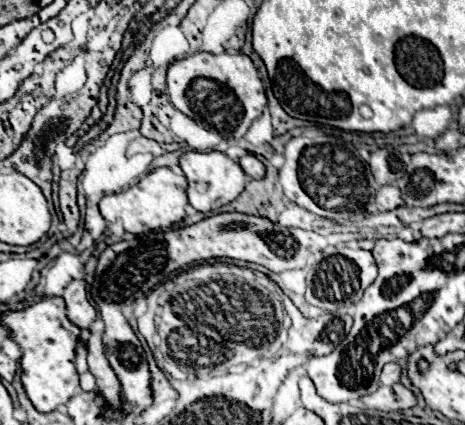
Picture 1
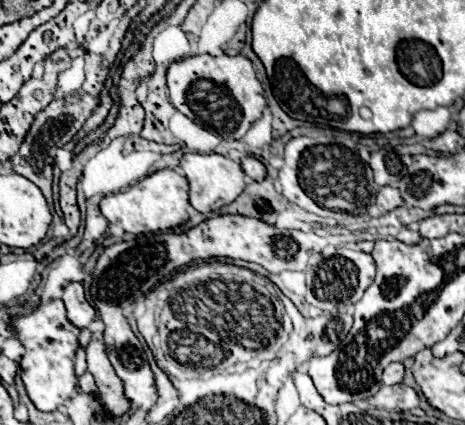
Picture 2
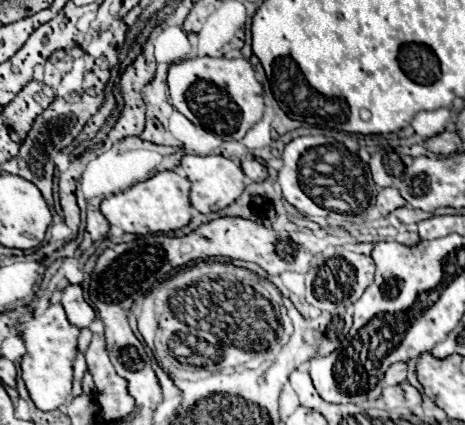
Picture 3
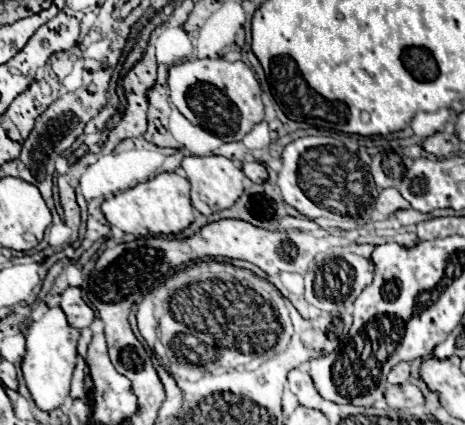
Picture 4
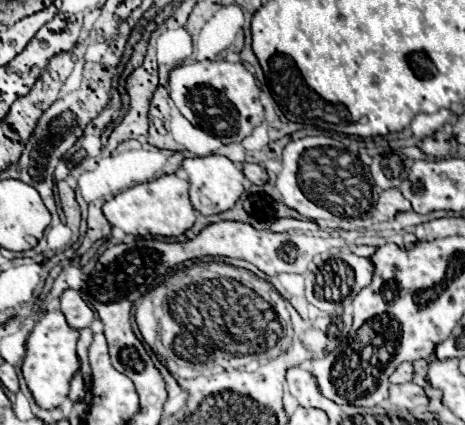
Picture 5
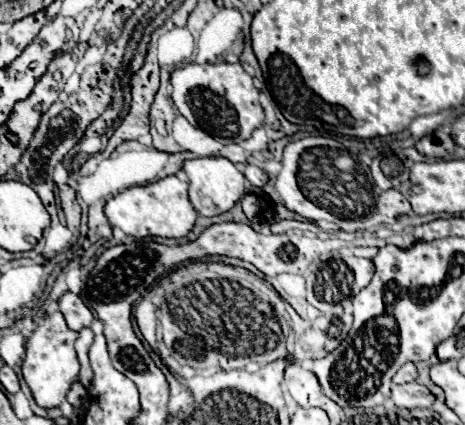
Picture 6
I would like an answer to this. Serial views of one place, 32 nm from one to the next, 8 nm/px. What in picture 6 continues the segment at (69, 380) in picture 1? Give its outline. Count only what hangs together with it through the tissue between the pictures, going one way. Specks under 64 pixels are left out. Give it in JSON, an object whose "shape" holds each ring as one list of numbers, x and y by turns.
{"shape":[[60,312,46,316,44,322,32,332,32,336,26,342,26,358,22,364,22,374,26,384,32,390,32,396,38,406,42,408,56,408,66,400,66,394,70,386,78,380,80,362,76,358,74,342,78,338,78,332,70,330,64,322,64,316]]}

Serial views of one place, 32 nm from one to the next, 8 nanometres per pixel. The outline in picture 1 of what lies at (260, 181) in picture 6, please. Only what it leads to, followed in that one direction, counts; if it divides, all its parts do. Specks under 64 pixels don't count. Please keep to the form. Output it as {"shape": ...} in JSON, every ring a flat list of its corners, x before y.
{"shape":[[246,154,246,156,242,156,242,158,240,158,240,166,242,166,242,170,244,170,250,178,254,178,254,180,264,178,264,174,266,174,264,164,262,164,254,154]]}

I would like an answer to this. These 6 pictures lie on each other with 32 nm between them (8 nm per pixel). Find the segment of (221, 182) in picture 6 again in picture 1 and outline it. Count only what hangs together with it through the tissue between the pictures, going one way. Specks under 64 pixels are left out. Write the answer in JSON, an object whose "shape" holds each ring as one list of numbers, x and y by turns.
{"shape":[[184,152,180,168,188,178,188,200,198,212,210,212,232,202,246,186,246,174,240,164,222,152]]}

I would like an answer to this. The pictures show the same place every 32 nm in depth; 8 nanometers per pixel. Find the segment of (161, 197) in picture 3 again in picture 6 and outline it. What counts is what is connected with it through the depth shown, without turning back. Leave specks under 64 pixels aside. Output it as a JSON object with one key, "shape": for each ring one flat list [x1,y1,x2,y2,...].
{"shape":[[166,176,146,186,128,188,122,194,110,198,106,202,104,212,112,226,120,228,122,232,134,238,146,238,146,236,184,238,192,230,198,216,198,212,188,200,188,182,180,180,178,176]]}

